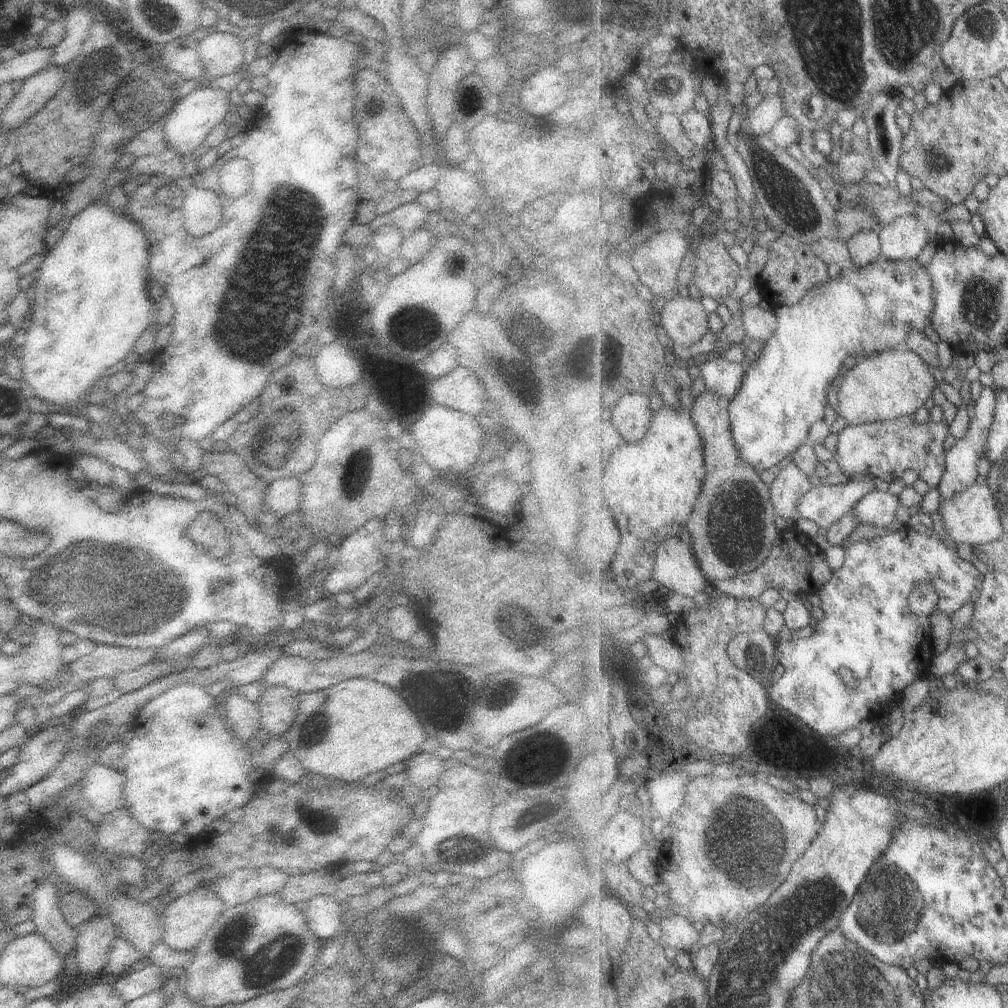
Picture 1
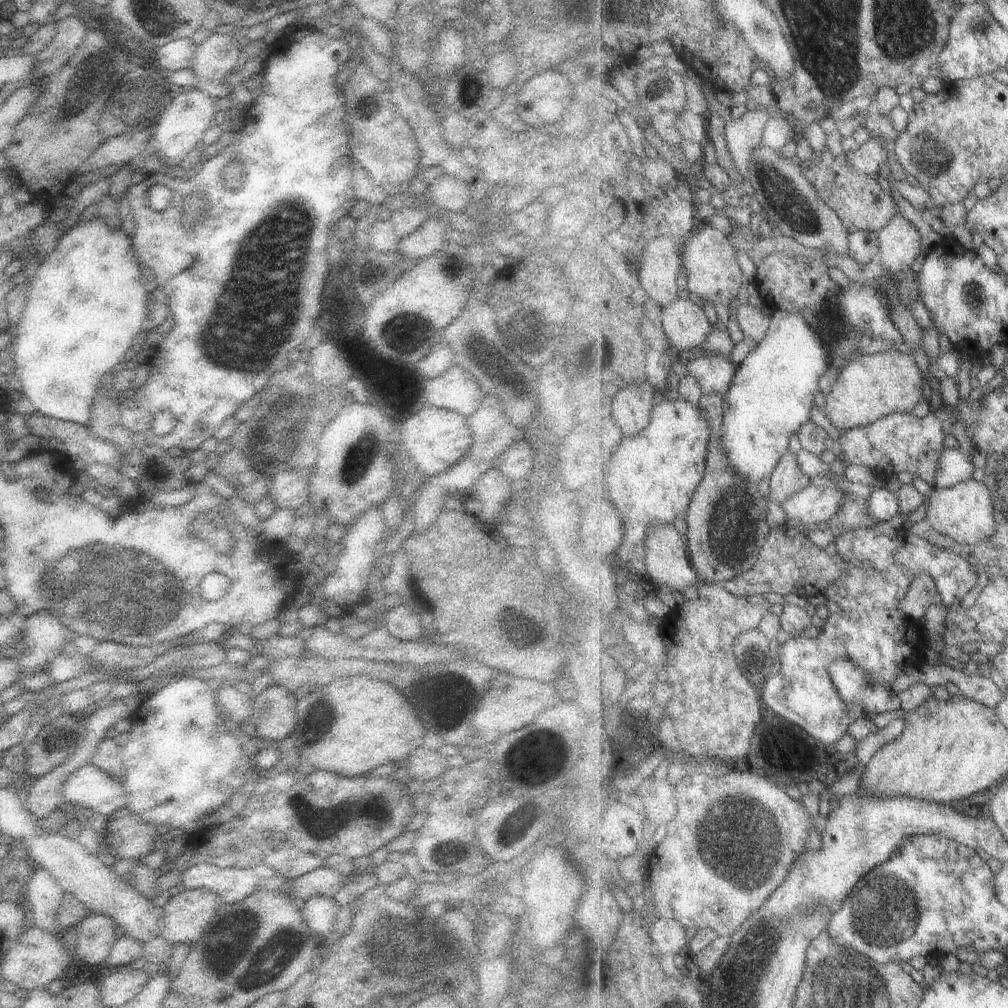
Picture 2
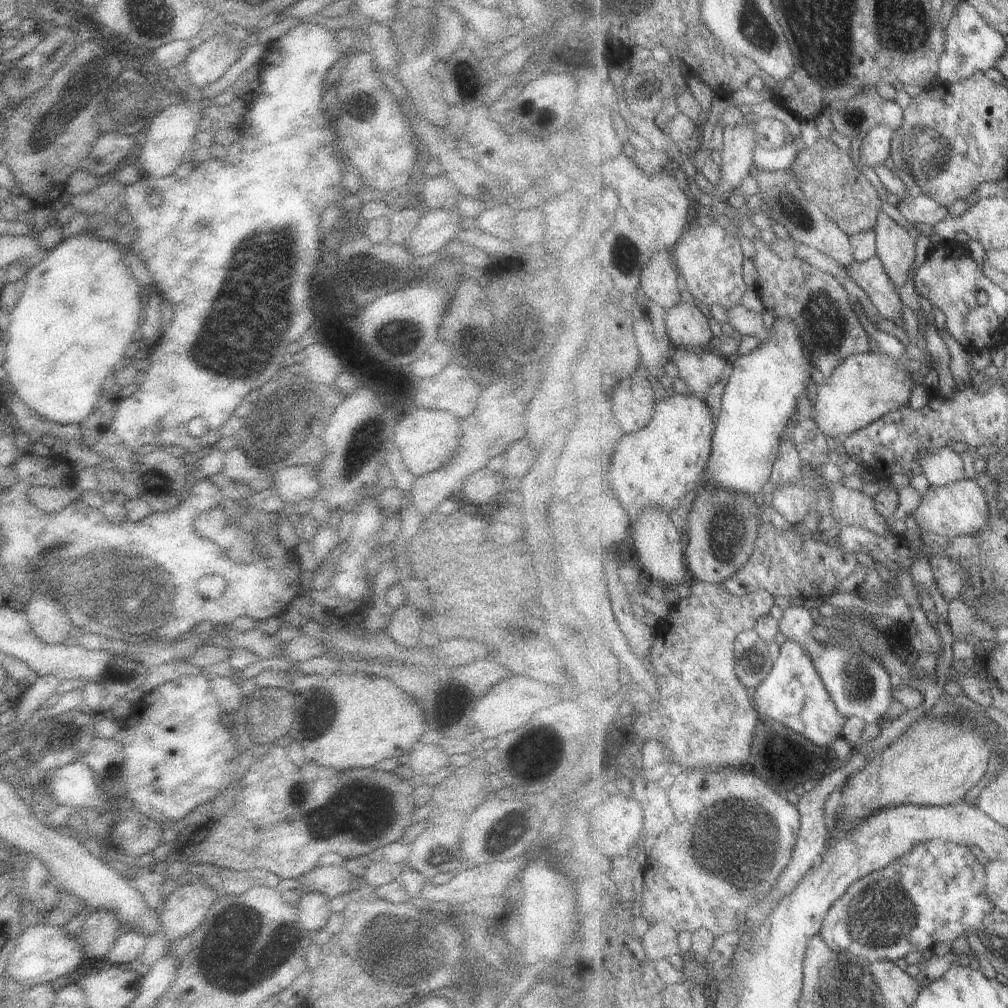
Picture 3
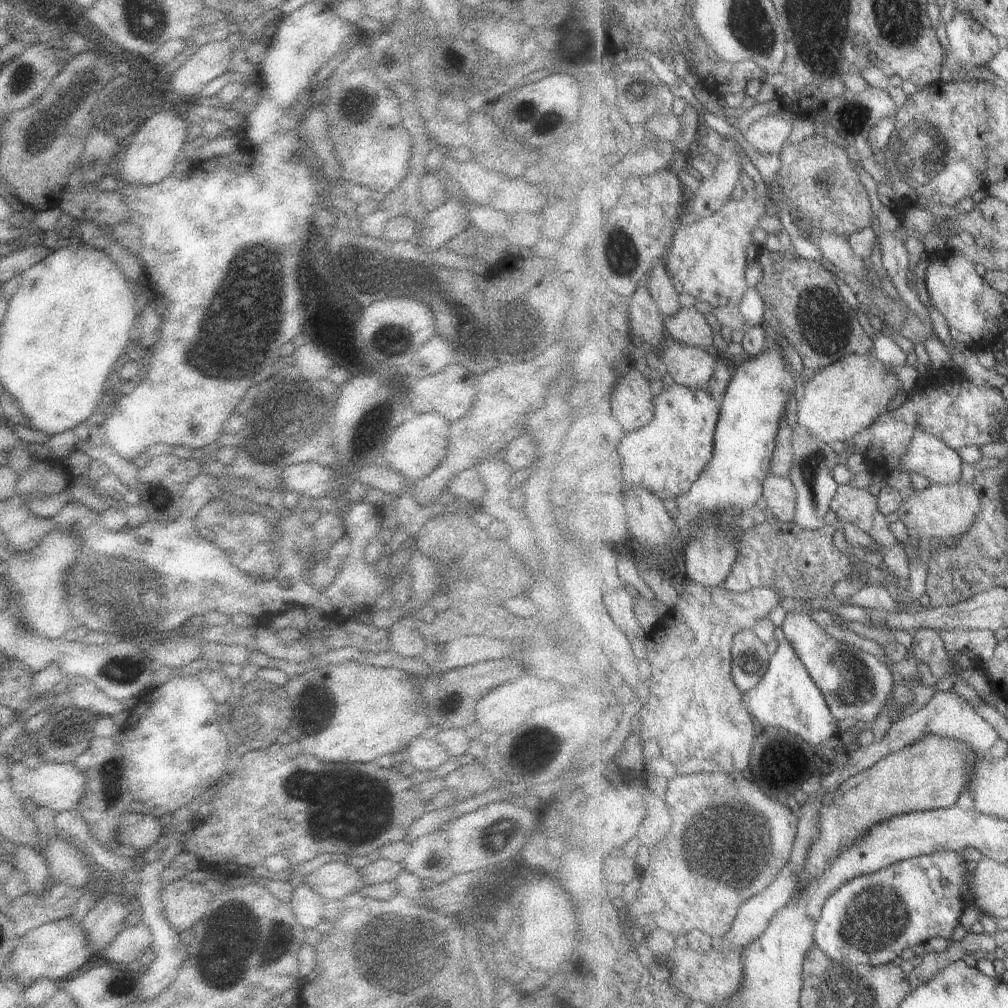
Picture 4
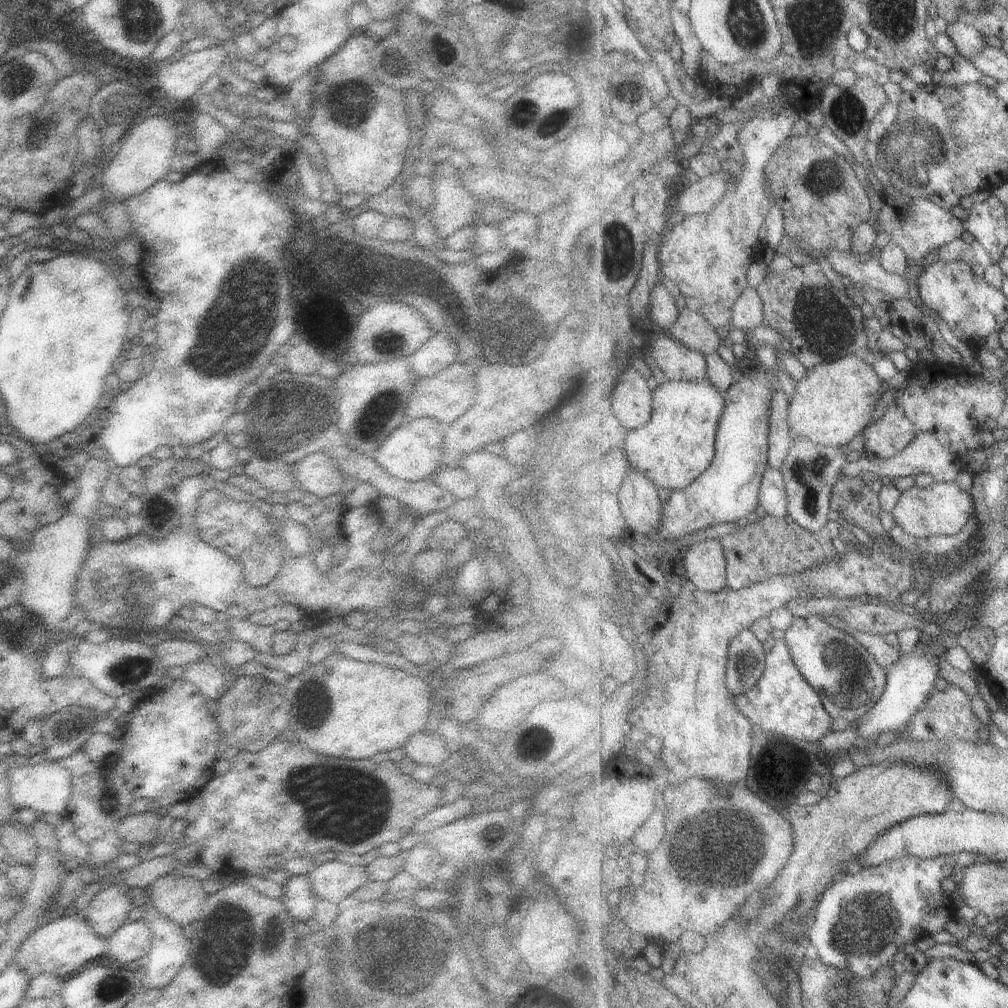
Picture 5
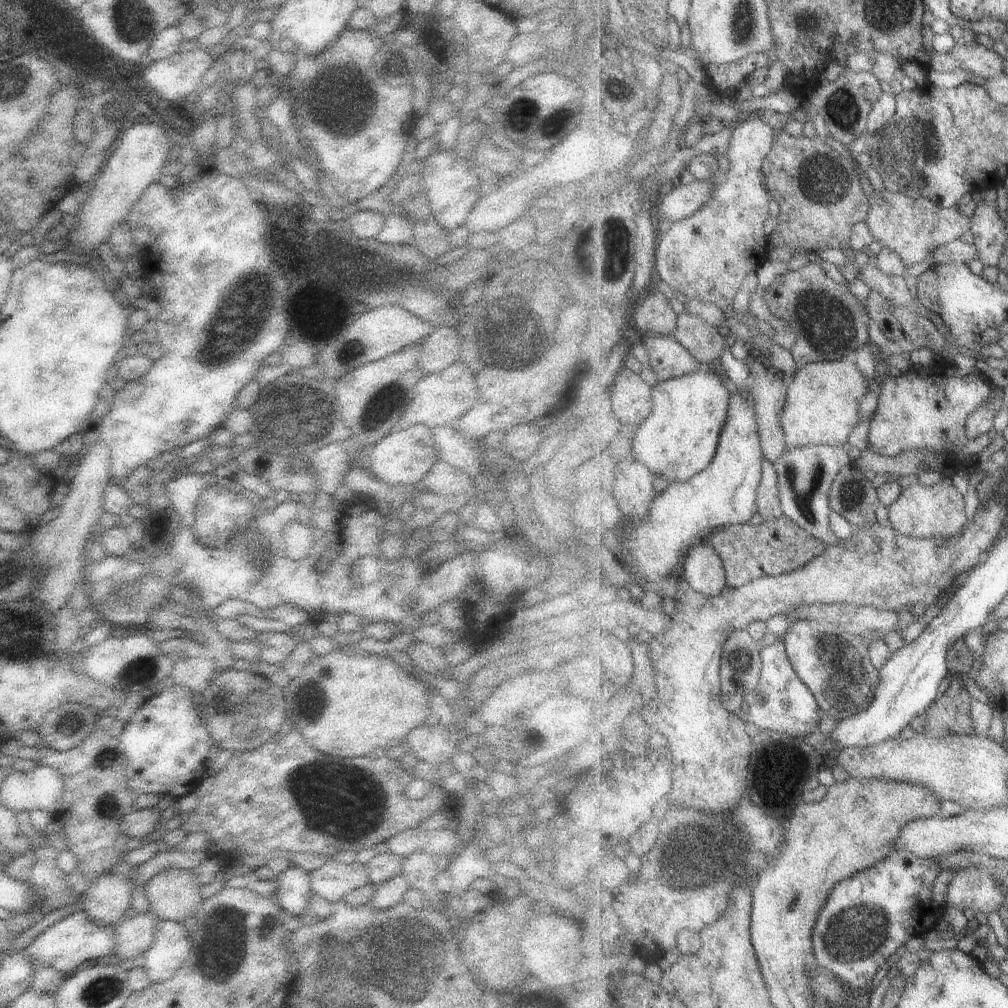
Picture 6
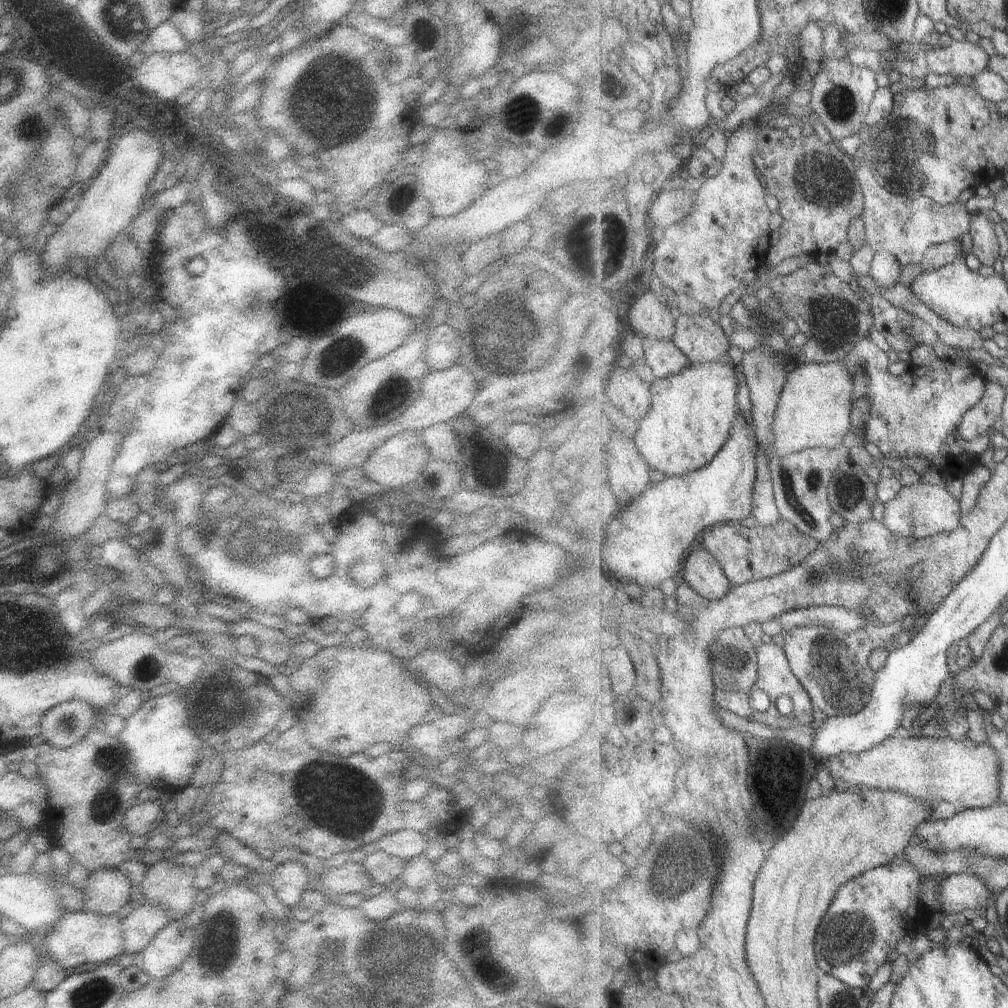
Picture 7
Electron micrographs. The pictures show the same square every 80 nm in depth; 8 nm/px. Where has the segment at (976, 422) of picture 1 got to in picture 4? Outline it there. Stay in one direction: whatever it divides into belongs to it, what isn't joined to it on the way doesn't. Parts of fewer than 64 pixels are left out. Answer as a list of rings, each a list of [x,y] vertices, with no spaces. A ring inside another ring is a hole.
[[[917,429],[917,434],[913,438],[912,448],[900,458],[896,473],[905,472],[909,476],[919,473],[930,478],[933,485],[951,484],[960,480],[961,468],[963,468],[963,460],[959,452],[947,446],[939,437],[922,429]]]

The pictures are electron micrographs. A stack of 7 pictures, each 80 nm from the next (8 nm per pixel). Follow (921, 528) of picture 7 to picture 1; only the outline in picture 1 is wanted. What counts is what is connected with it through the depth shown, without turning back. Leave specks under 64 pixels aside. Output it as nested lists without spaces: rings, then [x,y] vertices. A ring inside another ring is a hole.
[[[975,482],[969,488],[957,492],[953,498],[942,498],[938,510],[941,517],[941,526],[954,542],[980,546],[994,543],[1003,537],[1005,522],[999,512],[998,502],[989,486]]]

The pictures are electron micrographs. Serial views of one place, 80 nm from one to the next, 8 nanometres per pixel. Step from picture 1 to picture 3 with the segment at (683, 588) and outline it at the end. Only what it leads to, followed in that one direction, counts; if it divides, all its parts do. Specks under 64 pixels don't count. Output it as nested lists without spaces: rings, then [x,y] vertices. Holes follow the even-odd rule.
[[[647,506],[637,516],[637,522],[633,524],[633,532],[630,532],[630,540],[633,543],[634,552],[637,554],[637,567],[639,574],[645,579],[658,581],[664,585],[679,585],[687,580],[687,565],[685,558],[686,534],[681,534],[681,529],[673,524],[667,512],[663,512],[657,506]]]

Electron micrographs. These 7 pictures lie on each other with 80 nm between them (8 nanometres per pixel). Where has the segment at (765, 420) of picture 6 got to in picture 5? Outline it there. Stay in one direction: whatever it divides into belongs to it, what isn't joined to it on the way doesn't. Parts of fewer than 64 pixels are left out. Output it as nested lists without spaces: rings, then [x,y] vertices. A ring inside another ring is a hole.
[[[777,390],[773,395],[770,416],[770,443],[769,466],[781,470],[784,460],[787,458],[794,438],[788,423],[788,408],[790,402],[785,392]]]

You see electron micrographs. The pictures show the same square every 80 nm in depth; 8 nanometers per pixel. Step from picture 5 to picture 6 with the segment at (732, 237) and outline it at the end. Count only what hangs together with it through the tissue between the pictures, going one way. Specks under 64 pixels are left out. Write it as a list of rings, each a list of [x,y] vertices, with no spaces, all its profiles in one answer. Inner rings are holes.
[[[755,115],[736,124],[726,156],[730,162],[725,180],[714,184],[712,196],[701,210],[674,222],[660,237],[655,251],[657,276],[676,293],[727,308],[743,288],[743,282],[756,275],[768,258],[771,242],[763,226],[769,218],[769,190],[763,165],[774,150],[778,130],[783,131]]]

